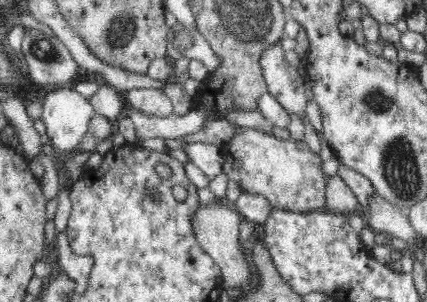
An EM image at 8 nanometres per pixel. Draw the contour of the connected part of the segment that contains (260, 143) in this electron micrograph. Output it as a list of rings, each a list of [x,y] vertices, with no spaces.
[[[241,126],[235,137],[222,146],[224,154],[224,173],[243,187],[245,193],[266,196],[272,209],[306,213],[326,208],[326,184],[329,177],[321,167],[321,156],[313,153],[305,141],[284,140],[267,135],[261,130]]]

